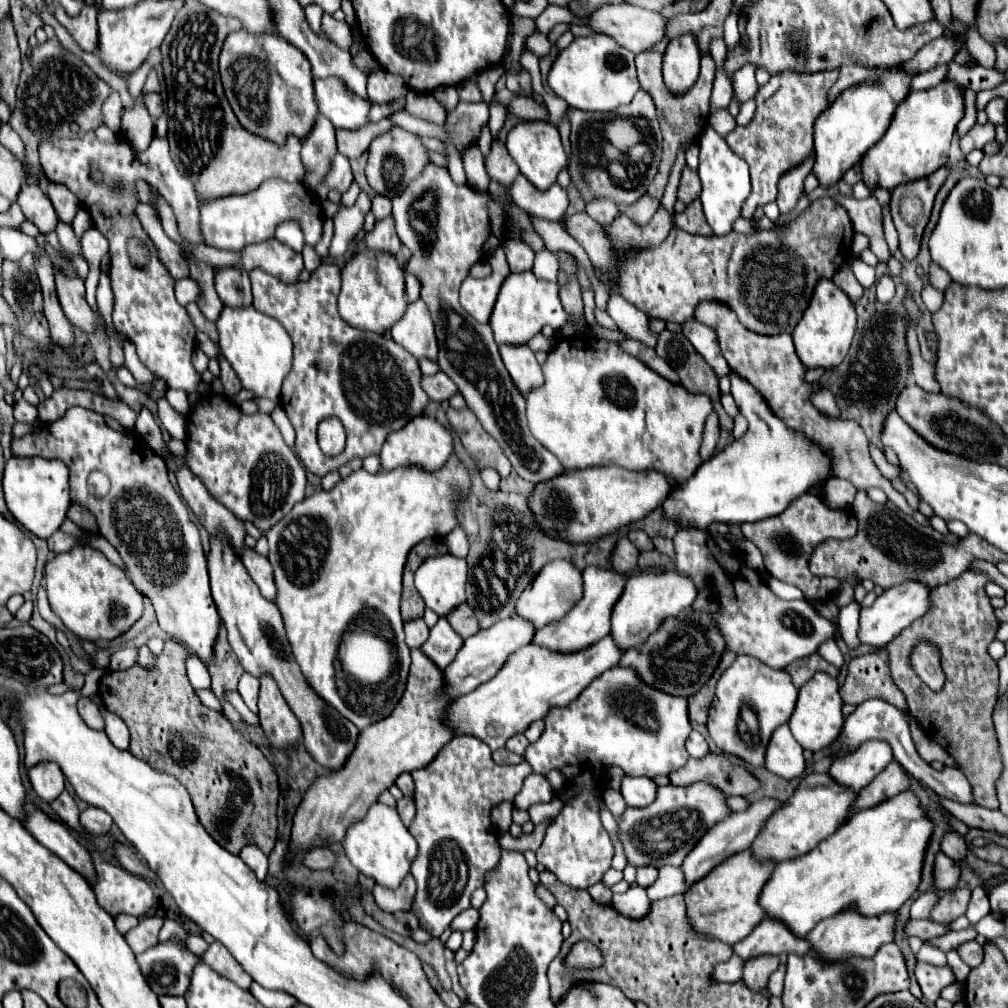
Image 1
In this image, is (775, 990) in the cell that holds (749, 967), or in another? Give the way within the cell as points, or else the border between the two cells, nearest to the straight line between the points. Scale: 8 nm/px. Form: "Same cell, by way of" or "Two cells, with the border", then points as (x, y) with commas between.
Two cells, with the border (766, 993), (768, 980), (770, 979), (770, 976), (778, 969), (778, 966), (781, 964), (781, 961), (783, 959)

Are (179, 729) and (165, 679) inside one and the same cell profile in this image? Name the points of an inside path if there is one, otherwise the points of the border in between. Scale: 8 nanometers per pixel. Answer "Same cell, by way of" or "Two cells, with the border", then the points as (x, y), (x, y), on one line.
Same cell, by way of (168, 718)

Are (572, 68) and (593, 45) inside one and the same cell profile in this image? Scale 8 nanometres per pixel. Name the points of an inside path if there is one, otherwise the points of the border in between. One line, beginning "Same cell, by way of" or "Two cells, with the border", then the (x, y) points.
Same cell, by way of (585, 59)

